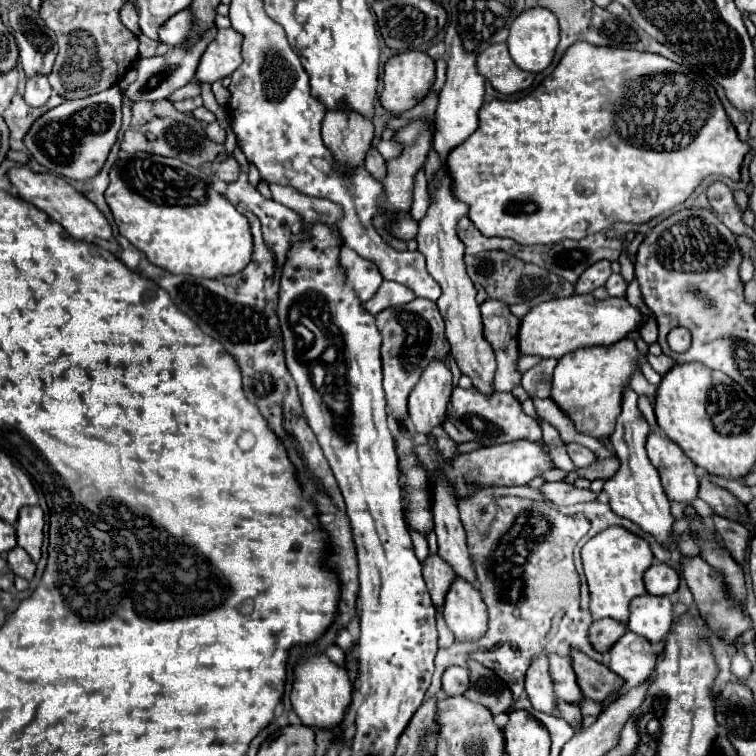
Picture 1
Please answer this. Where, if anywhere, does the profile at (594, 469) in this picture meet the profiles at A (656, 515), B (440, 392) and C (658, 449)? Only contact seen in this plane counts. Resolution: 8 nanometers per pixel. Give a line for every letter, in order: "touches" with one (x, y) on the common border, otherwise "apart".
A: touches (618, 467)
B: apart
C: apart

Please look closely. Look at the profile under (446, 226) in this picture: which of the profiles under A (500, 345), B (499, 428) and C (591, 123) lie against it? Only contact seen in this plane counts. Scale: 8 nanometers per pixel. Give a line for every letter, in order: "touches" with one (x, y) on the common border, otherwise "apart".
A: touches (491, 346)
B: touches (482, 391)
C: touches (452, 191)

